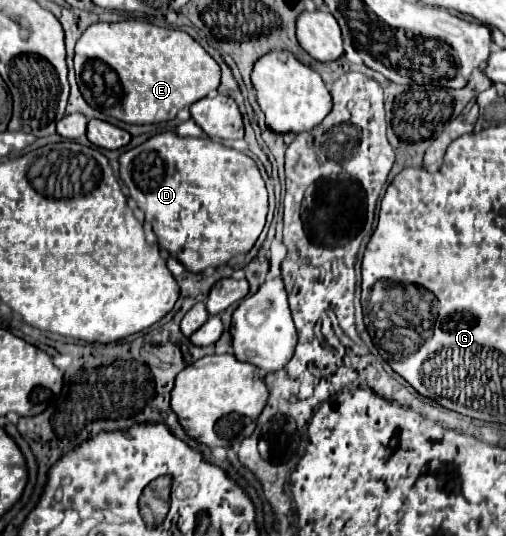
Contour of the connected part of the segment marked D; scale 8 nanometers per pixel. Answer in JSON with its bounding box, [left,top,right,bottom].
[120,132,268,272]

